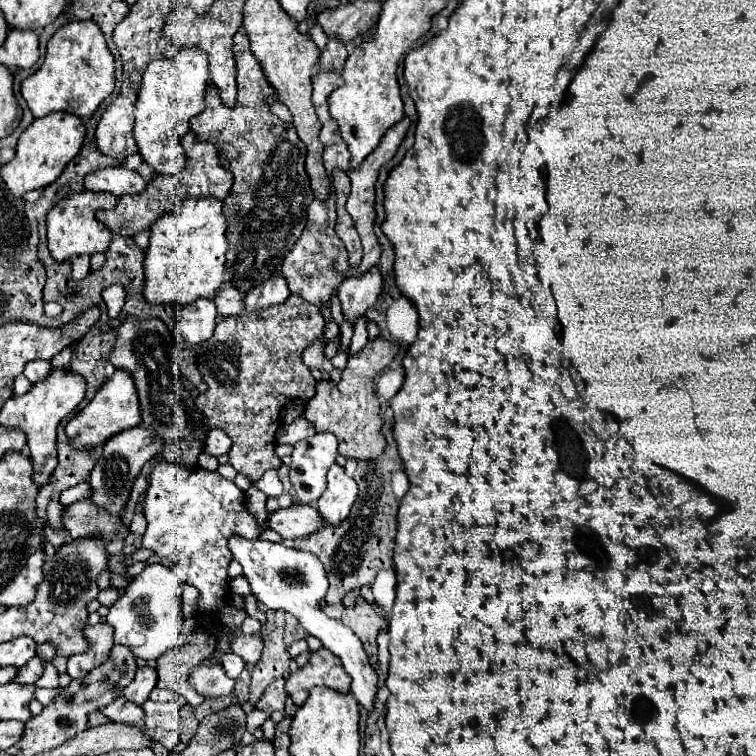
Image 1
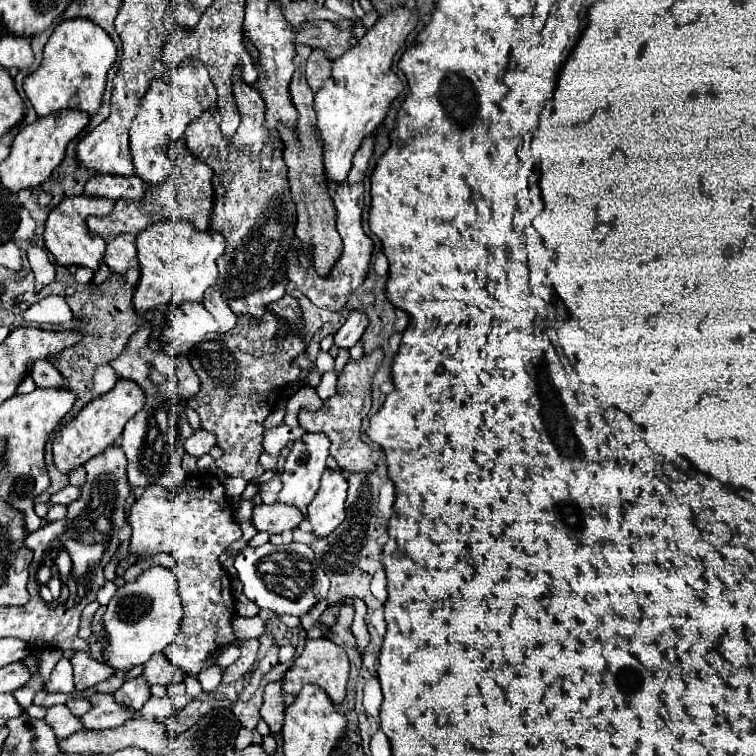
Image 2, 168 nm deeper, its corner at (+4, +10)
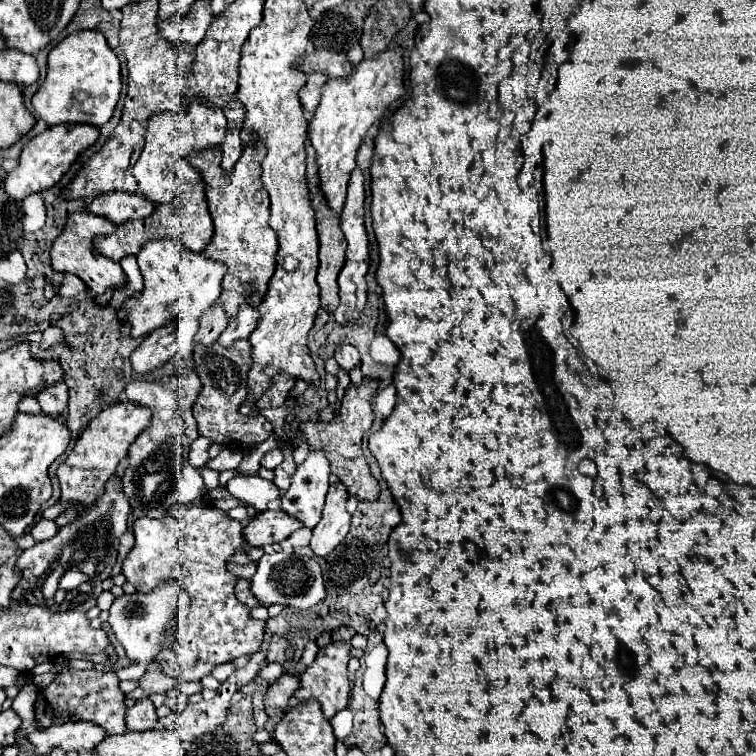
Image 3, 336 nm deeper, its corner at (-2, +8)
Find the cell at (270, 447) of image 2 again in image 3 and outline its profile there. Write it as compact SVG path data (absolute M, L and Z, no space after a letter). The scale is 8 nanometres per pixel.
M276 447L276 449L272 449L272 451L268 451L268 453L264 455L262 467L266 467L266 469L276 469L276 467L282 463L282 459L284 459L284 455L282 455L282 451L278 451L278 447Z

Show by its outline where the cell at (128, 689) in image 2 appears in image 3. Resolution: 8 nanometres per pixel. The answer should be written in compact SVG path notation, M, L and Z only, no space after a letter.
M148 697L138 699L132 707L126 709L126 727L128 731L146 731L154 729L156 723L156 709Z

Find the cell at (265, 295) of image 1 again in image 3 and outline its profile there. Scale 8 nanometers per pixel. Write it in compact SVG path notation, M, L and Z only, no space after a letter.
M242 305L238 315L234 319L230 319L230 327L222 333L222 337L218 339L224 347L230 347L230 343L234 343L236 339L244 339L248 337L256 327L258 327L258 319L262 317L262 313L250 305Z

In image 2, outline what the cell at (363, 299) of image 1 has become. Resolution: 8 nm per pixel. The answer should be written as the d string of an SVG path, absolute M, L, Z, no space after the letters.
M350 311L346 323L336 331L334 343L336 343L338 347L350 349L350 347L356 345L356 341L364 335L364 327L366 327L366 325L368 325L366 315L362 315L360 311Z

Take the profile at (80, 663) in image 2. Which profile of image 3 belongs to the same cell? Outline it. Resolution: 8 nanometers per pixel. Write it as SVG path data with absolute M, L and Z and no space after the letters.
M84 669L84 671L62 671L56 681L56 689L60 697L54 697L54 687L46 687L38 691L38 699L34 705L36 719L44 725L62 725L68 721L94 721L108 731L108 735L124 733L124 693L120 691L120 679L116 677L114 669L98 671L98 669Z

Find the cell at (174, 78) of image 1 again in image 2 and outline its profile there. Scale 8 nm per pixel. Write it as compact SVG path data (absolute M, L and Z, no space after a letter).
M196 59L184 61L182 67L170 75L170 83L158 79L152 81L146 97L138 107L138 115L130 125L130 151L134 159L134 171L146 185L160 185L170 175L168 145L182 139L190 121L216 107L216 89L208 77L204 65Z

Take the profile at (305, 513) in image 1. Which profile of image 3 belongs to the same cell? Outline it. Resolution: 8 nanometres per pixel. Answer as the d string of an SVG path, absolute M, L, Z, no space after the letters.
M262 511L256 517L252 517L244 527L244 539L248 545L264 547L272 543L284 541L292 531L300 529L302 523L298 519L292 519L284 511Z

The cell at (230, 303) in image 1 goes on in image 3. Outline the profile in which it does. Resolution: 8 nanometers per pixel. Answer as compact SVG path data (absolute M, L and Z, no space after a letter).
M216 303L210 309L206 309L206 313L200 317L200 323L202 323L202 331L198 333L198 343L212 345L230 325L230 317L226 315L224 307Z

